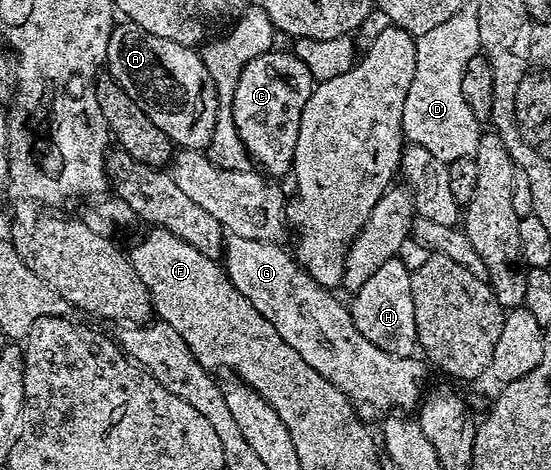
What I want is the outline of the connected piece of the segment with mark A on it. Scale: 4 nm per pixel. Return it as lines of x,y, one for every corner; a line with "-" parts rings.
124,20
121,23
121,26
119,23
112,27
106,63
107,73
125,90
134,103
142,108
146,116
162,130
169,141
186,150
203,151
212,143
216,113
220,111
221,104
220,97
216,94
214,80
210,72
206,72
206,64
200,59
199,53
193,47
154,36
154,33
146,32
144,28
136,26
131,21

